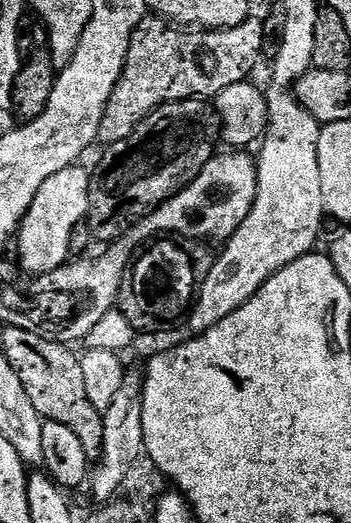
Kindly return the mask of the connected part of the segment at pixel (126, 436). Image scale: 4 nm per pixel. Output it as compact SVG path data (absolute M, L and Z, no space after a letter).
M124 371L121 390L113 397L109 410L103 413L103 425L105 426L105 442L103 454L94 465L89 476L91 492L99 499L99 502L110 502L119 496L119 487L125 479L133 462L140 458L145 449L145 430L143 429L143 398L145 395L145 376L142 371Z

